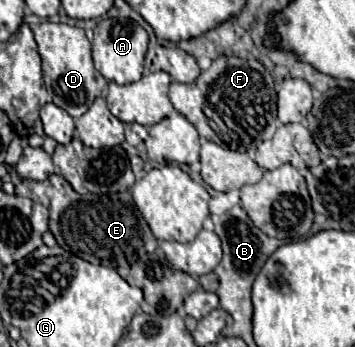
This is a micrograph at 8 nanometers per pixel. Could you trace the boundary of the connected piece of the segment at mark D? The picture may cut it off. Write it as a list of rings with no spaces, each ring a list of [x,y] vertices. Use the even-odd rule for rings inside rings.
[[[42,21],[34,25],[32,31],[38,43],[38,53],[42,57],[42,75],[52,103],[62,107],[70,117],[78,119],[90,109],[94,99],[100,97],[102,89],[106,87],[106,79],[94,69],[90,41],[86,39],[84,29]]]

